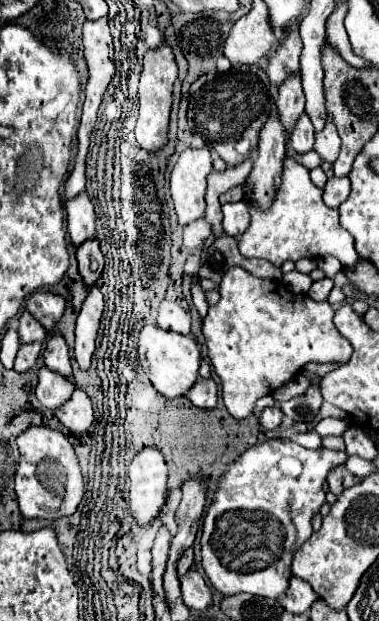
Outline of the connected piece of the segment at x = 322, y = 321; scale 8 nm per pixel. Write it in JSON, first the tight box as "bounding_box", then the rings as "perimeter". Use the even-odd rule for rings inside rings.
{"bounding_box":[203,267,353,419],"perimeter":[[[231,267],[223,275],[219,293],[219,303],[209,307],[209,313],[203,319],[203,335],[209,349],[209,359],[215,367],[217,377],[221,379],[223,403],[235,419],[249,417],[257,399],[289,383],[295,377],[295,373],[299,373],[309,361],[347,363],[347,359],[351,359],[353,355],[351,343],[347,343],[347,339],[339,335],[339,331],[333,325],[335,311],[327,301],[317,303],[309,295],[297,295],[289,291],[281,281],[253,277],[241,267]]]}

